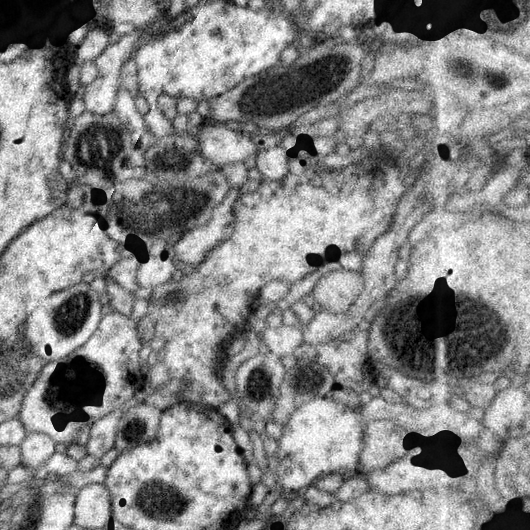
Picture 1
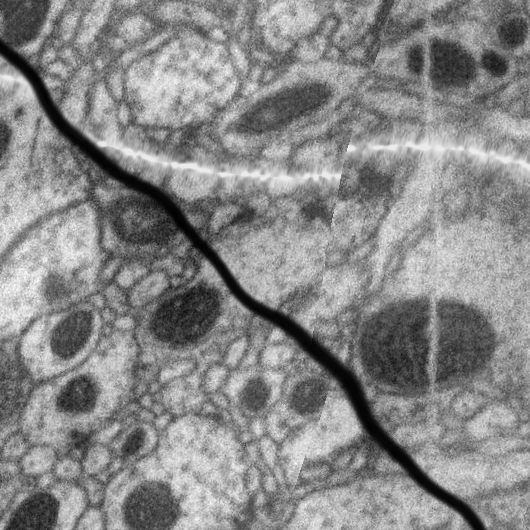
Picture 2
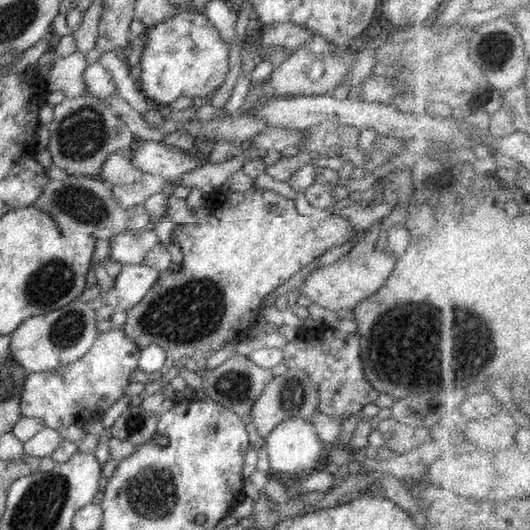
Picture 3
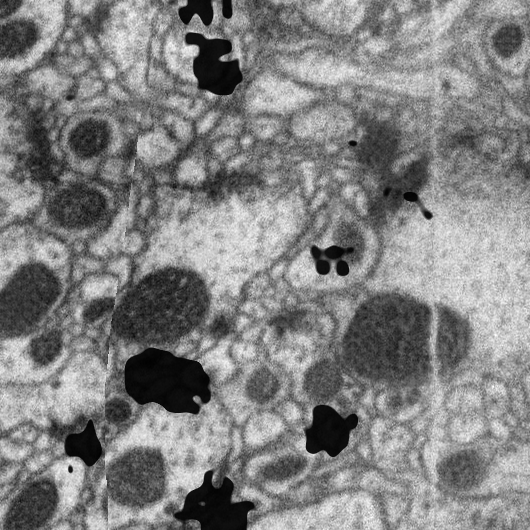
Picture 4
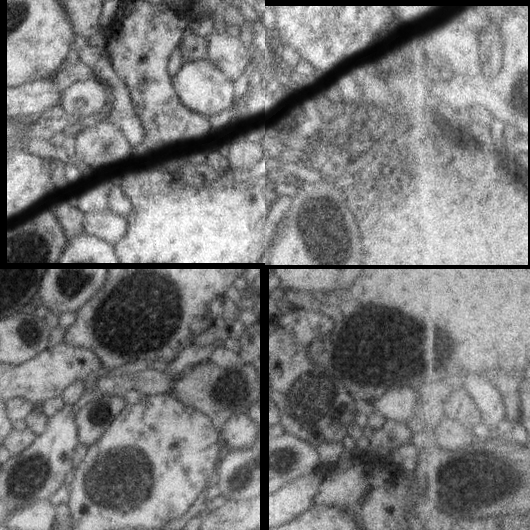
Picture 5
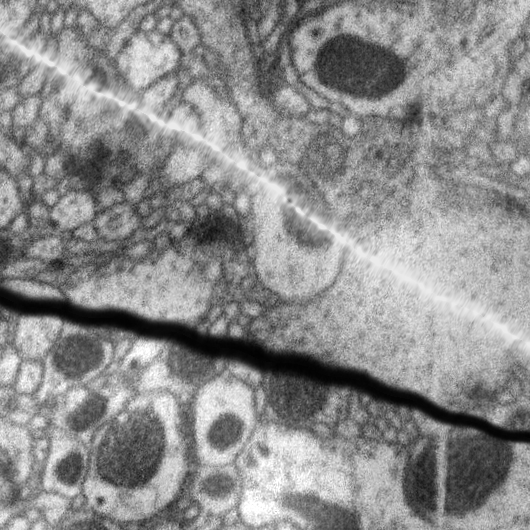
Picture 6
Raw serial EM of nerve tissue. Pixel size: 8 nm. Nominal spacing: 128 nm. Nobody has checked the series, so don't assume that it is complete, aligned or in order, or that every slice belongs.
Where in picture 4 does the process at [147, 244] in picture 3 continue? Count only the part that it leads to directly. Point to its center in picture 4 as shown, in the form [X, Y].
[116, 238]

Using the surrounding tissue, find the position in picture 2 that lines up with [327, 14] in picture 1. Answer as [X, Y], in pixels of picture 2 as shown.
[301, 43]

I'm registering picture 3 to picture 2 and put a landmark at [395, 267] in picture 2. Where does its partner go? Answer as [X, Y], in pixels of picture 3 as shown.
[408, 268]

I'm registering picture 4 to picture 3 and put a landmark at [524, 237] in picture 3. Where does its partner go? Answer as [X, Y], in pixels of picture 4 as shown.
[511, 228]

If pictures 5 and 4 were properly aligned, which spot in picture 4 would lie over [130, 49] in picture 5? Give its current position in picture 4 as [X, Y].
[111, 42]

